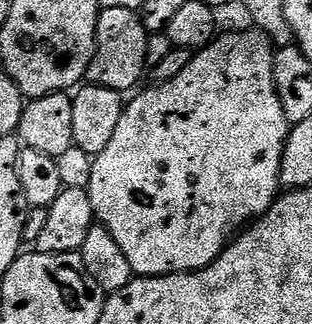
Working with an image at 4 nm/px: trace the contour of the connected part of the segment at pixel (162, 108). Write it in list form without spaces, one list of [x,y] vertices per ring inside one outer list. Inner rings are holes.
[[[222,32],[206,49],[193,53],[191,63],[187,63],[187,67],[183,67],[183,71],[179,71],[175,79],[154,84],[152,86],[154,89],[142,88],[136,94],[138,97],[126,104],[123,115],[119,119],[119,127],[115,127],[115,136],[111,139],[111,143],[107,143],[102,153],[93,158],[91,183],[88,187],[93,216],[103,228],[111,231],[111,239],[119,243],[119,248],[123,250],[123,255],[127,255],[127,263],[131,263],[136,276],[162,277],[172,273],[193,273],[197,269],[207,267],[223,252],[238,230],[262,217],[279,196],[281,183],[279,171],[283,159],[283,147],[286,139],[289,138],[291,126],[287,115],[283,115],[283,103],[279,103],[279,95],[275,91],[274,46],[264,33],[252,32]]]

